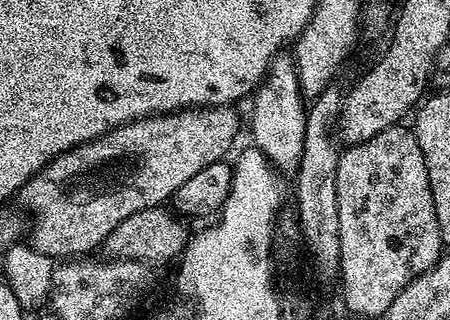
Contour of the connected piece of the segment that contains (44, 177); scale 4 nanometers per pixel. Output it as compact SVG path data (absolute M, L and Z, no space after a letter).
M184 109L166 115L149 115L146 119L134 119L131 123L122 123L120 127L114 127L112 131L107 131L100 135L98 139L90 139L88 143L82 143L79 147L75 147L71 151L61 153L57 158L51 160L43 170L37 172L19 191L17 199L27 206L26 214L32 215L35 220L29 223L29 246L36 250L37 253L47 254L54 261L67 261L72 257L83 257L94 247L102 248L106 244L109 233L113 233L113 229L117 229L117 225L121 225L121 221L125 217L133 217L133 213L144 211L150 207L157 207L166 204L174 195L175 190L181 185L185 185L185 181L189 181L189 177L193 177L193 173L201 173L201 169L205 169L205 165L213 165L220 162L224 158L223 155L235 143L235 134L239 131L239 119L234 115L231 109Z

